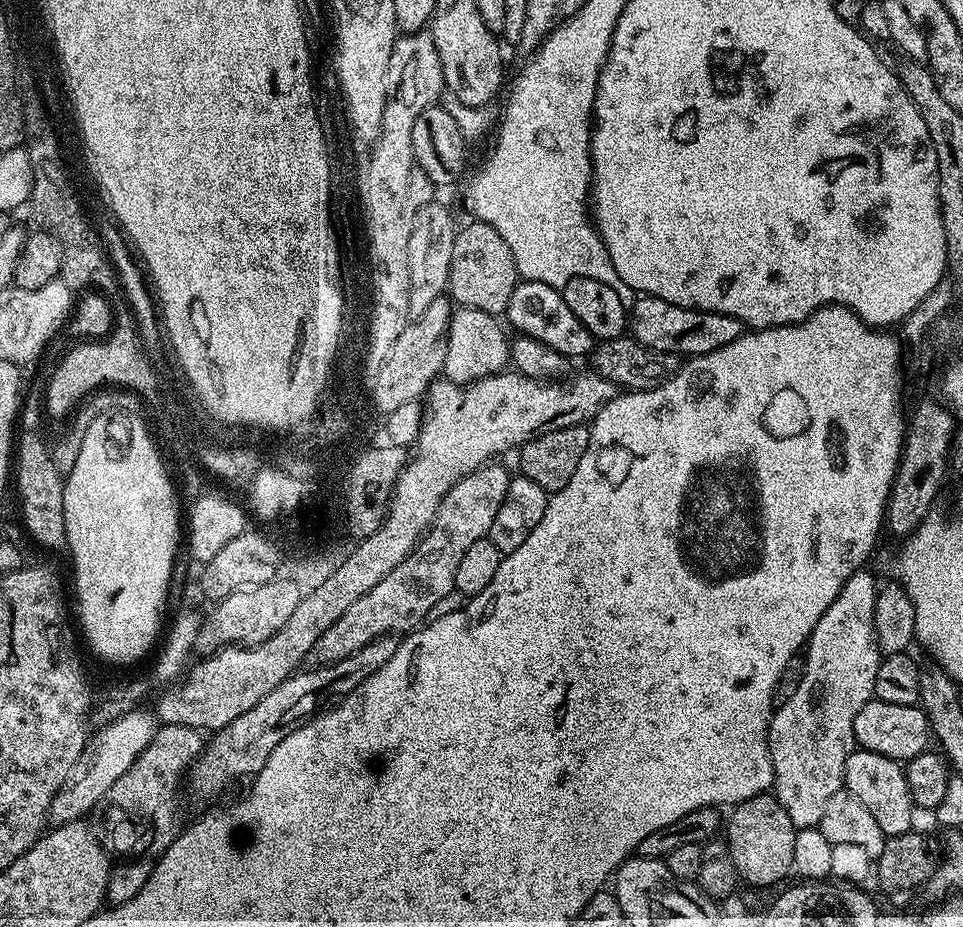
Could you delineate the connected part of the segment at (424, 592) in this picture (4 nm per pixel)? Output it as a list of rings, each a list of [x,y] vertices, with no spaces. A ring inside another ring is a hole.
[[[489,462],[483,468],[475,468],[473,472],[464,475],[442,498],[436,517],[432,520],[432,527],[417,542],[416,548],[398,566],[394,566],[394,570],[390,570],[390,574],[386,574],[386,578],[382,578],[378,586],[366,590],[366,594],[362,594],[362,598],[358,598],[358,602],[354,602],[354,606],[350,606],[350,610],[346,610],[346,614],[342,614],[342,618],[338,618],[338,622],[334,622],[334,626],[330,626],[330,630],[326,630],[322,638],[318,638],[314,649],[314,656],[320,659],[317,661],[321,665],[332,664],[362,650],[362,646],[374,642],[379,636],[408,634],[417,626],[423,625],[428,620],[430,606],[434,606],[438,598],[446,598],[446,594],[455,589],[458,562],[462,562],[462,554],[470,550],[472,543],[485,539],[490,526],[494,526],[494,518],[506,498],[506,490],[511,481],[510,472],[500,462]]]

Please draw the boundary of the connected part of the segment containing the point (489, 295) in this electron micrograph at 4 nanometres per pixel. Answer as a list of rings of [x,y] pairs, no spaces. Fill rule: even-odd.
[[[471,223],[465,228],[463,225],[454,238],[448,292],[459,307],[482,310],[486,314],[499,317],[507,313],[510,294],[514,294],[518,283],[514,254],[510,254],[510,246],[506,246],[502,234],[498,234],[494,226]]]

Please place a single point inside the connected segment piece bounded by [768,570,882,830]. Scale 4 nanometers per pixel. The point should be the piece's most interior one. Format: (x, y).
(811, 735)

